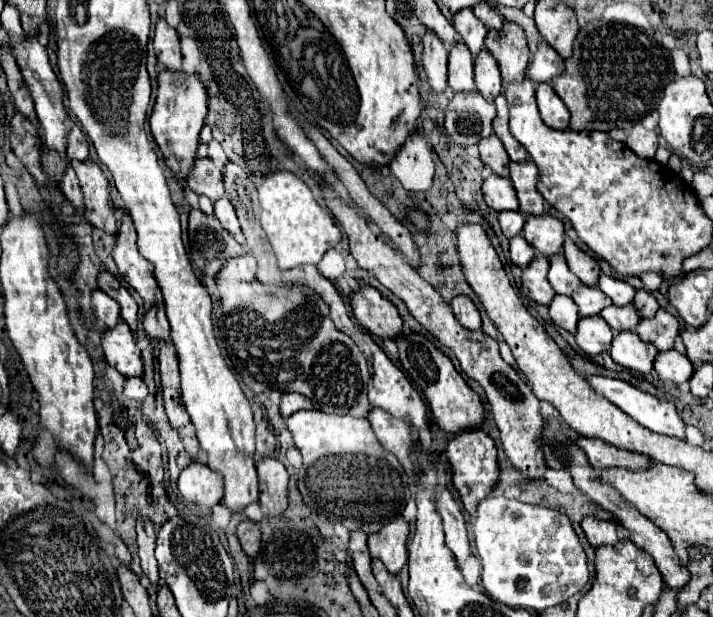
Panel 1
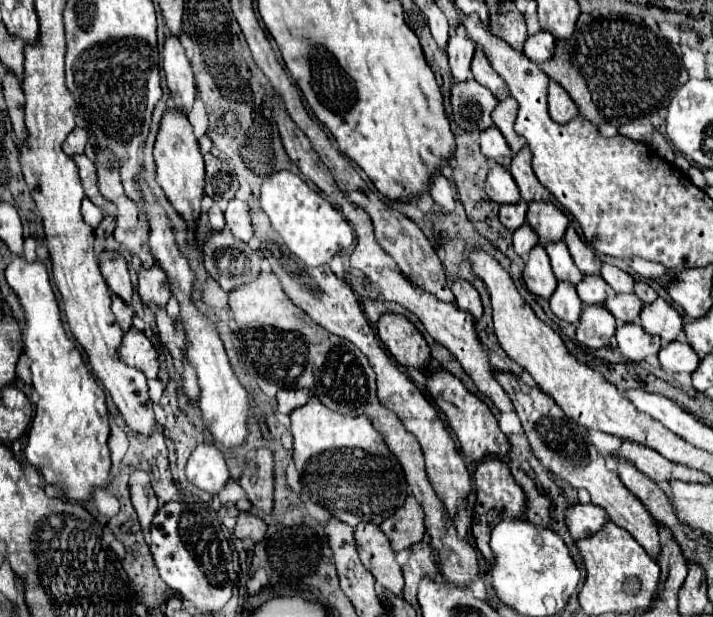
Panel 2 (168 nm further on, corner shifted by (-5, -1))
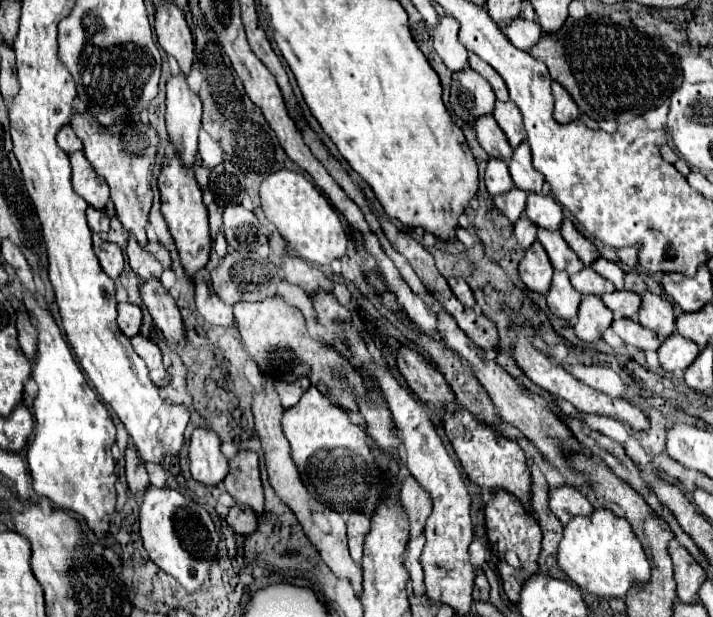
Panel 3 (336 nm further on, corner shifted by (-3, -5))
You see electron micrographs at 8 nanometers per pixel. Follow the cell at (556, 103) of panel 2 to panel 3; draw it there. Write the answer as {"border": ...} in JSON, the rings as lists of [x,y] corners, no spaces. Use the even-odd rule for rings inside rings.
{"border":[[[552,82],[552,94],[556,98],[556,110],[554,110],[556,122],[568,124],[568,122],[572,122],[580,116],[580,110],[578,110],[576,102],[572,100],[572,96],[558,82]]]}

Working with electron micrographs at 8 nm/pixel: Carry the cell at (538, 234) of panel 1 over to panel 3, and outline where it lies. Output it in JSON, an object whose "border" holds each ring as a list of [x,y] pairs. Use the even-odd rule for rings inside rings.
{"border":[[[528,194],[526,216],[538,226],[546,230],[560,230],[562,224],[562,208],[552,196],[544,194]]]}

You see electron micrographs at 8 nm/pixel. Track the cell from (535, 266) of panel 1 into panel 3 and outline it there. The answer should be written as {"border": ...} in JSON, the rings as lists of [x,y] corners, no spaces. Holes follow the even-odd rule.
{"border":[[[536,240],[524,254],[524,258],[520,260],[520,278],[522,282],[528,286],[528,290],[538,292],[538,294],[546,294],[552,282],[552,264],[550,258],[546,254],[546,250],[540,246],[540,242]]]}

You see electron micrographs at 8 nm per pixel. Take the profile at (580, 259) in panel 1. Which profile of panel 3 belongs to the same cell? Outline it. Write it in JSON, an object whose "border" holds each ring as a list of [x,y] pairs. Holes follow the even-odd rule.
{"border":[[[564,218],[560,232],[562,232],[564,240],[568,242],[568,246],[580,256],[580,260],[582,260],[586,266],[590,266],[592,260],[598,258],[598,250],[596,250],[596,246],[594,246],[588,238],[584,238],[584,236],[574,228],[574,224],[572,224],[568,218]]]}

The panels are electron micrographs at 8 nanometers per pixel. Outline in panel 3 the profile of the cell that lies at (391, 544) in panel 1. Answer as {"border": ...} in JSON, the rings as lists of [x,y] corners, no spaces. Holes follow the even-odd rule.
{"border":[[[408,474],[400,486],[400,502],[410,518],[410,538],[416,538],[424,532],[426,518],[432,512],[432,500],[428,498],[428,492],[416,482],[416,478]]]}

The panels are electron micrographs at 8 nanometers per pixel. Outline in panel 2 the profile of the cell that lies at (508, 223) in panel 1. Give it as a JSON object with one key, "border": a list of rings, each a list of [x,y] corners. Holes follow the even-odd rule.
{"border":[[[526,202],[500,206],[500,222],[502,222],[510,232],[518,230],[518,228],[526,222],[526,208],[528,208]]]}

